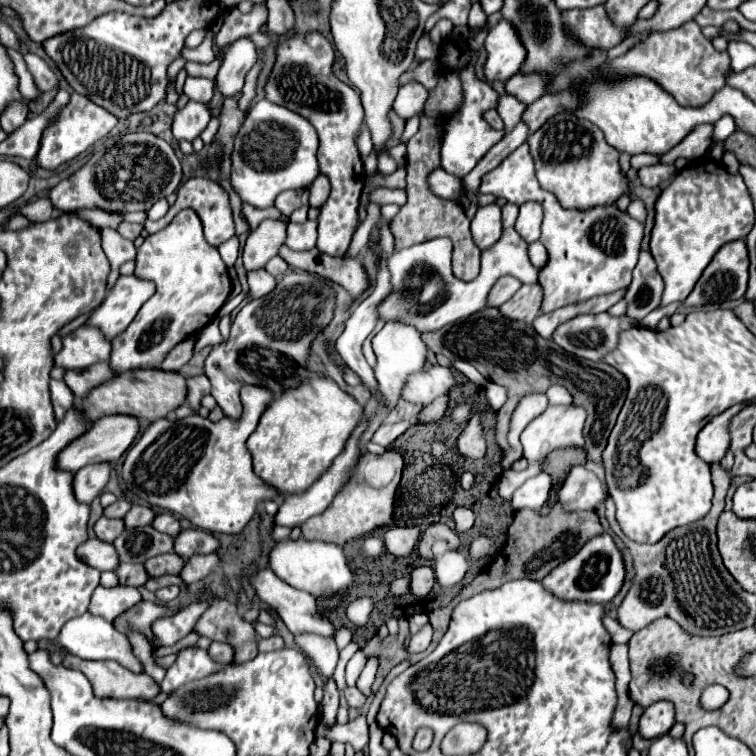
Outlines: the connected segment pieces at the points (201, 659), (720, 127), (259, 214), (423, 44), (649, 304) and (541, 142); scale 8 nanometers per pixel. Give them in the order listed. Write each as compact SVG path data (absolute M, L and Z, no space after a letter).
M186 646L178 652L176 662L168 668L166 678L162 680L162 692L174 692L174 688L180 688L192 680L200 680L204 676L212 676L212 672L220 672L228 668L228 664L222 664L214 660L208 650L200 646Z
M722 116L714 124L714 136L712 136L712 140L726 140L734 130L736 130L736 124L734 124L732 116Z
M242 204L242 216L244 216L244 220L248 222L250 232L252 232L252 230L256 230L256 224L260 224L262 220L268 220L268 218L272 218L272 220L286 220L286 222L290 222L290 218L280 216L280 212L276 212L276 208L260 210L260 208L252 208L250 204Z
M424 34L420 40L418 40L418 48L416 48L416 60L436 60L438 56L438 46L432 44L432 40Z
M648 250L640 252L640 260L634 268L634 278L632 284L628 286L626 302L628 302L628 316L634 322L640 322L646 314L650 314L662 296L664 282L662 276L656 268L654 256Z
M556 114L530 136L528 144L540 186L556 194L564 208L588 210L608 206L630 194L628 176L620 170L618 162L620 152L604 140L600 128L596 128L590 120L582 120L572 114Z

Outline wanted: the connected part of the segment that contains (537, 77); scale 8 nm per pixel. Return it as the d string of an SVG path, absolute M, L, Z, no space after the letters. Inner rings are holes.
M544 72L540 74L516 74L506 82L506 94L518 98L524 104L532 104L544 94Z

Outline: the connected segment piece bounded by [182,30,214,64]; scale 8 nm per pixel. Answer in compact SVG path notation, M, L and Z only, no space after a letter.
M208 30L206 40L198 46L198 48L184 48L182 50L182 58L184 60L192 60L192 62L200 62L200 64L210 64L214 60L214 52L212 52L212 32Z

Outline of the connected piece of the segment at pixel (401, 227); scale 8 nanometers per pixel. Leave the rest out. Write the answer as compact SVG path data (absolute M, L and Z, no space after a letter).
M422 116L420 130L408 140L408 202L400 208L400 212L392 218L390 230L394 234L394 248L404 250L408 246L446 236L454 242L454 254L452 254L452 270L454 276L460 280L472 280L476 278L476 270L480 264L480 248L472 242L470 236L470 218L466 216L460 202L444 200L436 194L432 194L428 186L428 176L440 168L440 146L442 146L442 122L438 118Z

